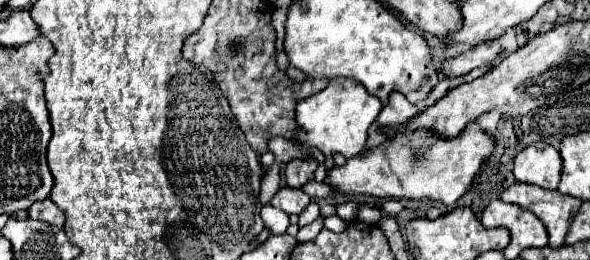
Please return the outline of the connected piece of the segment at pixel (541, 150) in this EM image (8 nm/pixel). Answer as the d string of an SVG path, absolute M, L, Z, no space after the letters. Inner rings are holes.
M545 142L531 144L521 154L517 154L513 174L519 182L557 190L561 180L561 156Z

